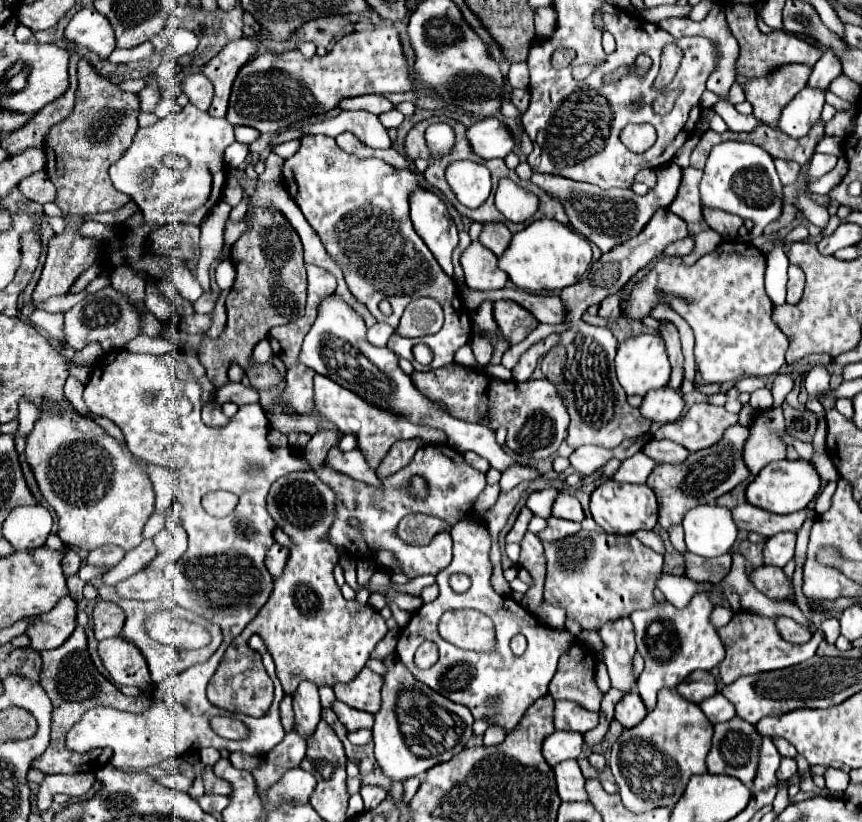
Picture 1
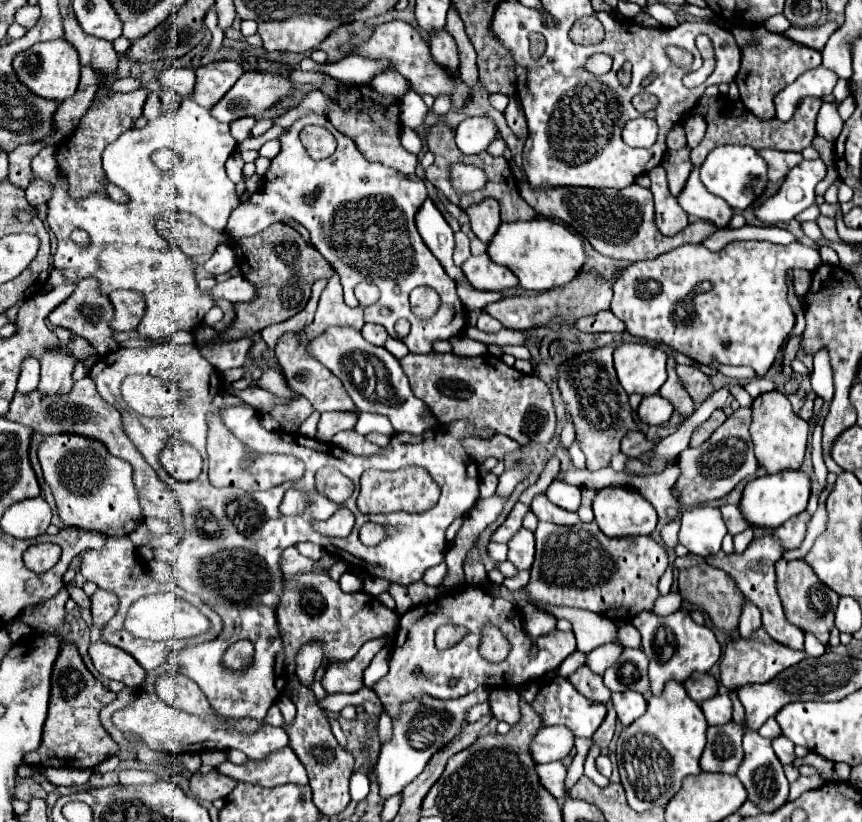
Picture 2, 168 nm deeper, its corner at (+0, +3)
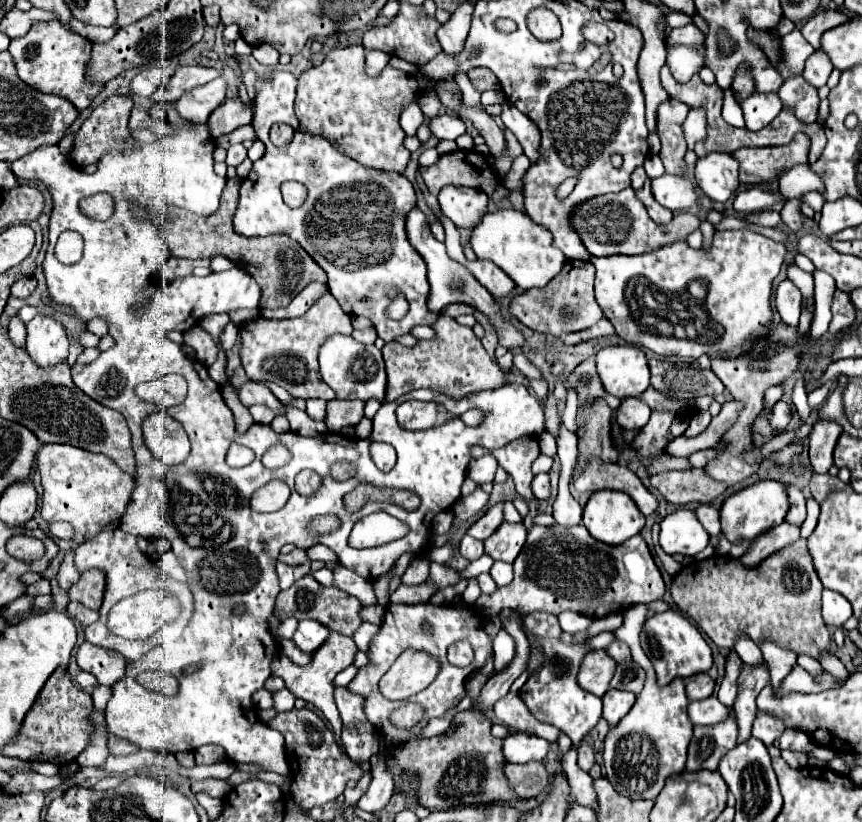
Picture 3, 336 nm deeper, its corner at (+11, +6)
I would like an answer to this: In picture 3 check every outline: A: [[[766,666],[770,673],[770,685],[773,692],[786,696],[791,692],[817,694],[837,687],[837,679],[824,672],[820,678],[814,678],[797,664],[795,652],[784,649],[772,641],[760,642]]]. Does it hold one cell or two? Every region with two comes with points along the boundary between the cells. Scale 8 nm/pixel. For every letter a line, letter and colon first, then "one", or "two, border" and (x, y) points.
A: two, border (796, 663), (783, 679), (778, 692)

